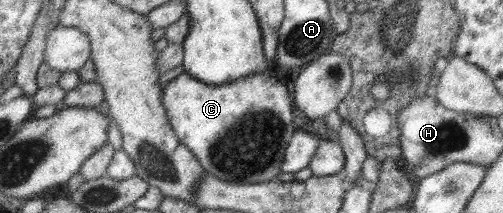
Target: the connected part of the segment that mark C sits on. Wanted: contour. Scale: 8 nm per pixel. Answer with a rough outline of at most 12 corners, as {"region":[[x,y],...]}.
{"region":[[183,71],[160,100],[206,174],[277,180],[293,125],[269,71]]}

